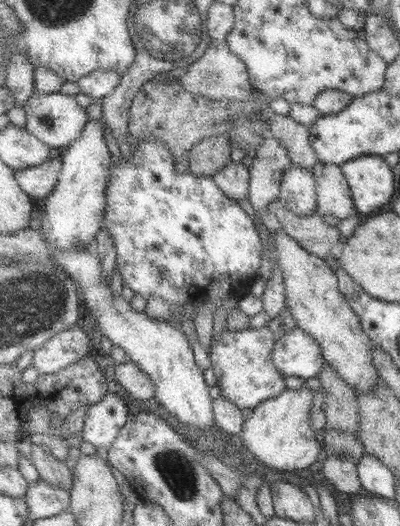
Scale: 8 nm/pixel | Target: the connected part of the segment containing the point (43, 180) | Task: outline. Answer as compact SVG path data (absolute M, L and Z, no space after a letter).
M54 155L39 166L16 171L16 176L24 190L41 202L55 191L63 167L64 160Z

